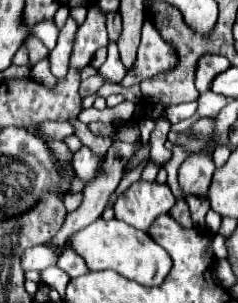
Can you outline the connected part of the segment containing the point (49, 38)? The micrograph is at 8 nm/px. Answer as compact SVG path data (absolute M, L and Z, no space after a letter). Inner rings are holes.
M43 20L43 22L39 22L39 24L31 30L31 34L33 34L33 32L41 38L41 42L43 42L50 51L55 48L59 28L57 28L57 24L55 24L53 20Z

